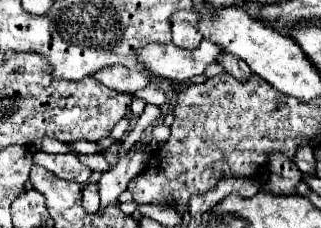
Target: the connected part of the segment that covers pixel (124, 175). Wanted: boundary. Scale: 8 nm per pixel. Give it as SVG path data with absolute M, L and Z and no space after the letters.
M136 145L128 151L128 155L118 161L112 169L102 173L98 187L100 187L100 211L104 211L108 205L116 203L120 193L126 191L128 181L136 177L136 173L142 173L148 155L142 153L142 149L150 149L148 145Z

